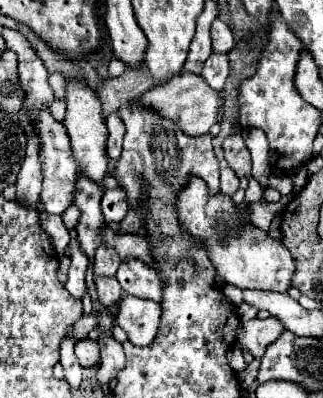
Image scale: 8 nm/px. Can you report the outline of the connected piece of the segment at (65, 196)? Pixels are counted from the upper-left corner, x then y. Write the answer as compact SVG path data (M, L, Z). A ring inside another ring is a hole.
M42 108L36 122L36 134L40 140L40 164L42 164L42 204L48 214L64 214L64 210L74 204L74 188L76 188L76 162L70 150L70 140L66 134L66 128L62 122L54 120L50 114L50 108Z

